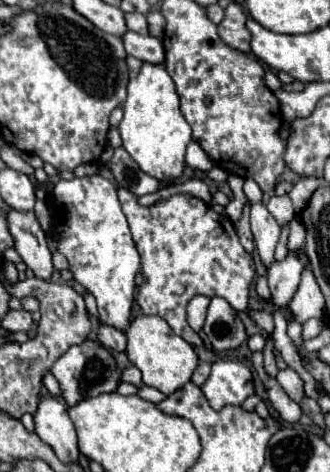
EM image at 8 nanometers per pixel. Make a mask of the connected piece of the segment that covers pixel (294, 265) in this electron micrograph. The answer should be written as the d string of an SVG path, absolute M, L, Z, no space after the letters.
M302 251L298 257L288 253L288 257L284 261L276 261L268 269L268 275L266 275L268 285L270 285L270 293L272 293L268 303L272 303L278 309L284 309L288 305L290 297L294 297L294 289L298 289L300 273L306 265L308 265L308 261Z

